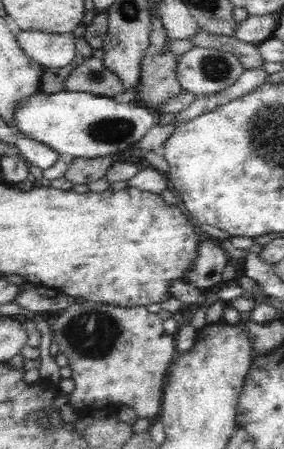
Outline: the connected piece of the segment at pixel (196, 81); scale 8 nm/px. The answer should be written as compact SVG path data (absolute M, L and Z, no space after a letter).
M194 46L179 56L175 74L182 90L196 96L213 95L234 84L242 74L242 62L220 49Z

